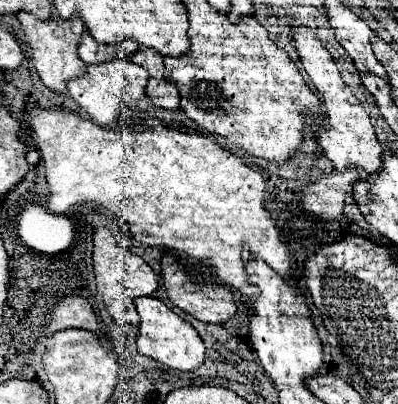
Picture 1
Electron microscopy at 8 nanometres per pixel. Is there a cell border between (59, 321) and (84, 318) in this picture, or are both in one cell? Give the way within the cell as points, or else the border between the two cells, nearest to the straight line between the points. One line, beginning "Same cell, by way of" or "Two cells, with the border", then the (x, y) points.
Same cell, by way of (72, 321)

